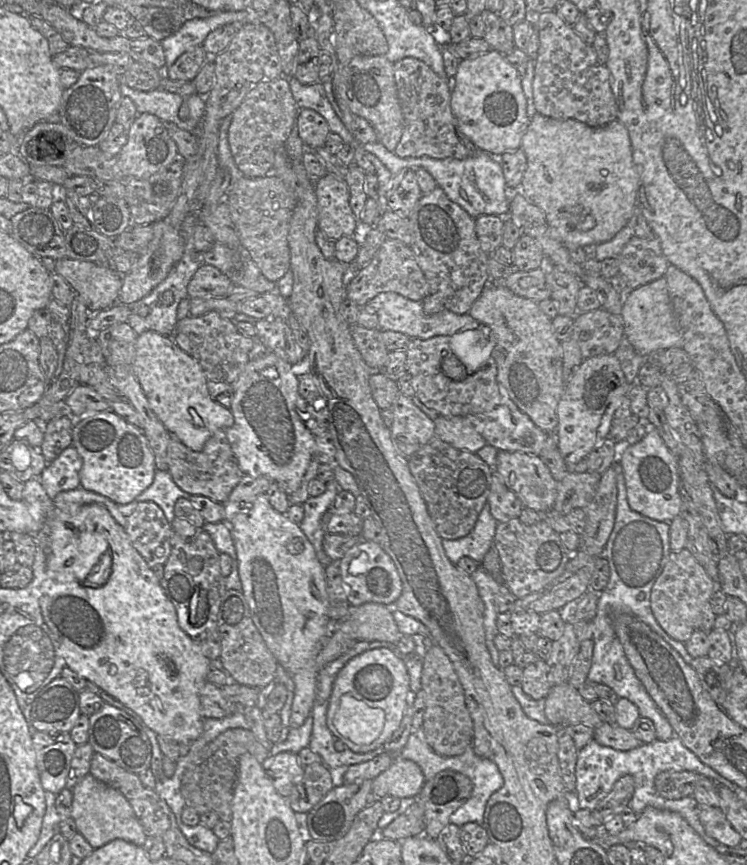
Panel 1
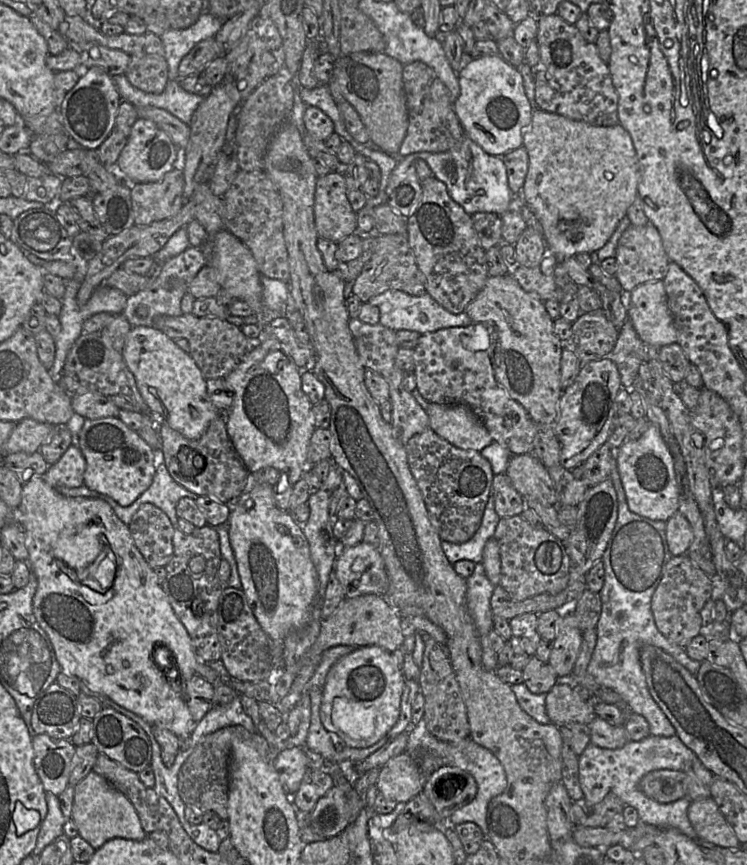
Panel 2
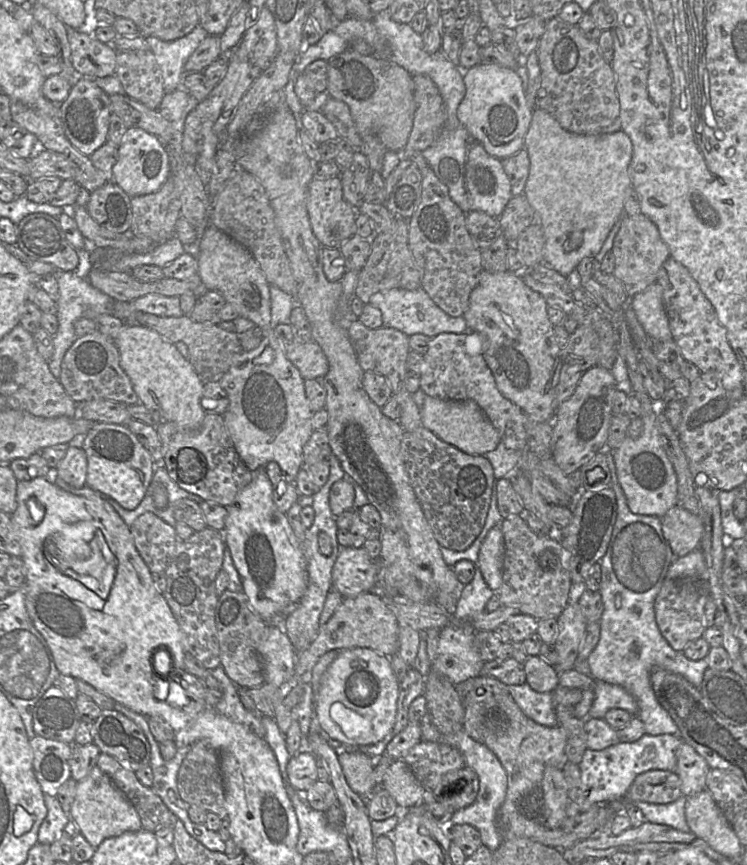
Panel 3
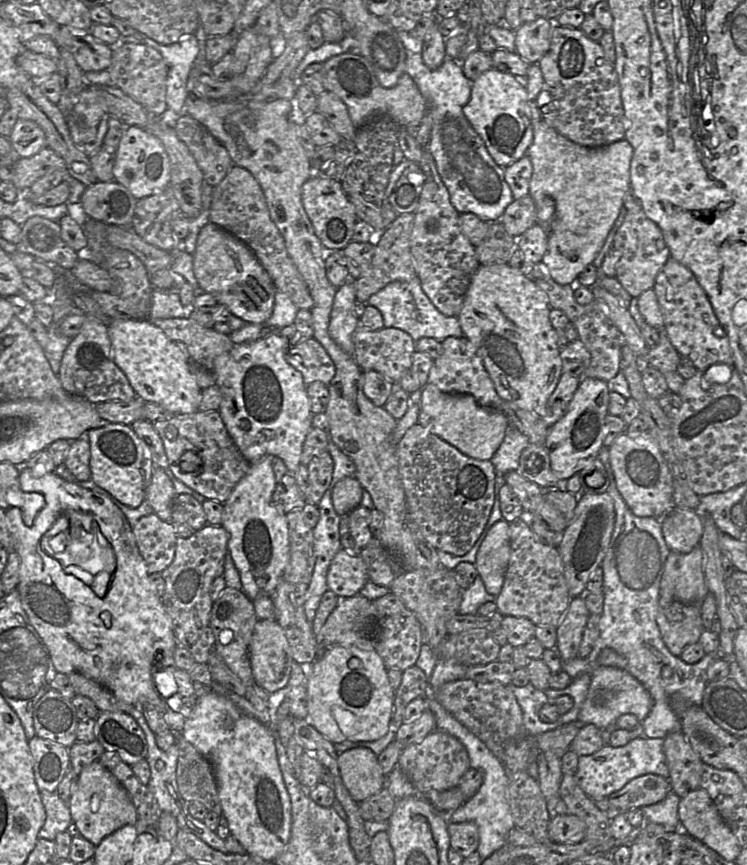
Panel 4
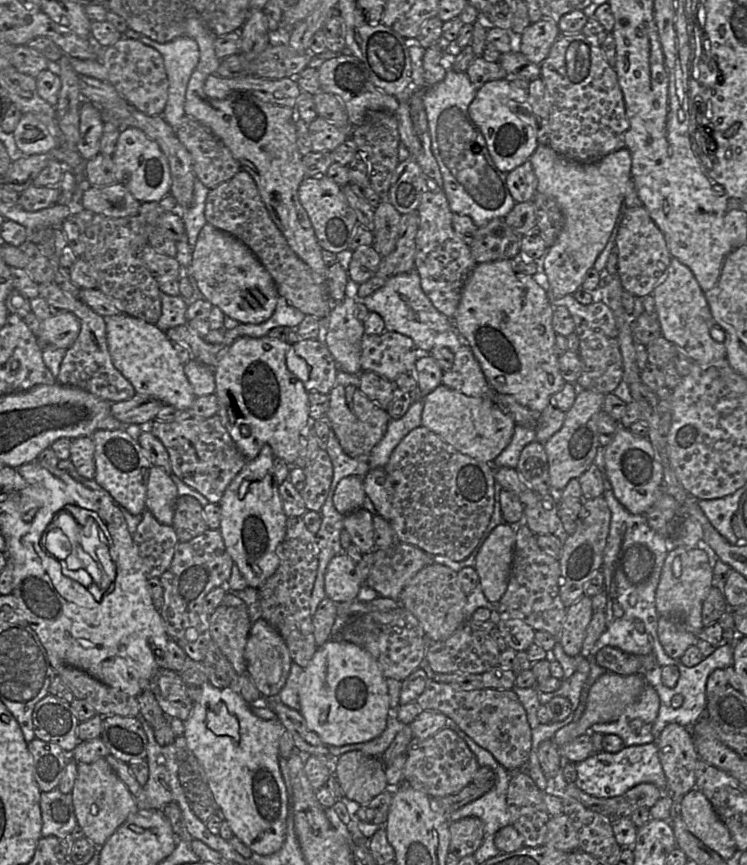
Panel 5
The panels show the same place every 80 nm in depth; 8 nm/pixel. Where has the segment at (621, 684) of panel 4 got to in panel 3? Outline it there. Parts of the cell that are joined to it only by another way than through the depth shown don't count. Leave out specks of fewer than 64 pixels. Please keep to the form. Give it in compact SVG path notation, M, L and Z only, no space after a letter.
M596 681L593 687L594 701L589 710L589 717L604 719L606 712L612 708L626 710L637 715L638 706L633 696L623 687L604 681Z

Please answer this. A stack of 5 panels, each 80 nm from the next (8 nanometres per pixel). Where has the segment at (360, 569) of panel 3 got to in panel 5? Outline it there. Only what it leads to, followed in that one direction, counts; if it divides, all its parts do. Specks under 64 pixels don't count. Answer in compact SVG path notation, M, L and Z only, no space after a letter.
M345 552L330 560L324 581L326 597L337 604L357 600L362 583L356 573L356 564Z

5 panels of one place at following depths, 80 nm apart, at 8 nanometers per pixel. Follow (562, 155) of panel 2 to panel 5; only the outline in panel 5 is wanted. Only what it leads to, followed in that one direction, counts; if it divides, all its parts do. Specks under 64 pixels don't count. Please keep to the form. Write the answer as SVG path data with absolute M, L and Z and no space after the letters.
M539 143L536 150L529 158L529 161L532 164L533 170L537 178L537 193L548 195L552 199L554 199L558 204L560 210L562 211L565 220L564 227L560 232L559 236L557 237L556 241L548 248L545 255L542 257L540 261L540 269L541 269L540 278L544 279L545 286L548 290L548 293L550 293L550 301L551 301L551 296L562 297L565 295L574 294L579 288L582 288L581 286L587 271L592 267L594 267L596 259L598 258L598 256L603 251L606 244L608 243L608 240L615 228L615 225L617 224L617 221L619 221L619 217L622 212L622 207L624 206L624 200L627 188L630 184L632 184L632 174L631 174L632 157L631 157L631 152L628 150L628 148L624 147L622 149L607 154L598 161L590 163L580 163L559 155L548 144Z

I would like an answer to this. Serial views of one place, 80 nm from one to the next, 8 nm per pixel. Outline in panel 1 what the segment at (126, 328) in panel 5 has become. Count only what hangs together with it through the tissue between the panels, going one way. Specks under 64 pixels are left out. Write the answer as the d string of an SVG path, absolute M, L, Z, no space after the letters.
M155 331L137 336L132 371L148 402L167 431L193 451L203 450L206 441L219 429L234 423L229 408L213 400L207 388L207 378L200 364L183 351L173 337Z

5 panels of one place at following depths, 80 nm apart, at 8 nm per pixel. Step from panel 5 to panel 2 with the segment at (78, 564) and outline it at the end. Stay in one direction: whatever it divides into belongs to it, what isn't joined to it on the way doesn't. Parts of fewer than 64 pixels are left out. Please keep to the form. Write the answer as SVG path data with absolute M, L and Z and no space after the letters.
M104 535L99 536L103 550L93 563L76 571L78 581L92 590L105 593L112 585L116 573L116 557Z

